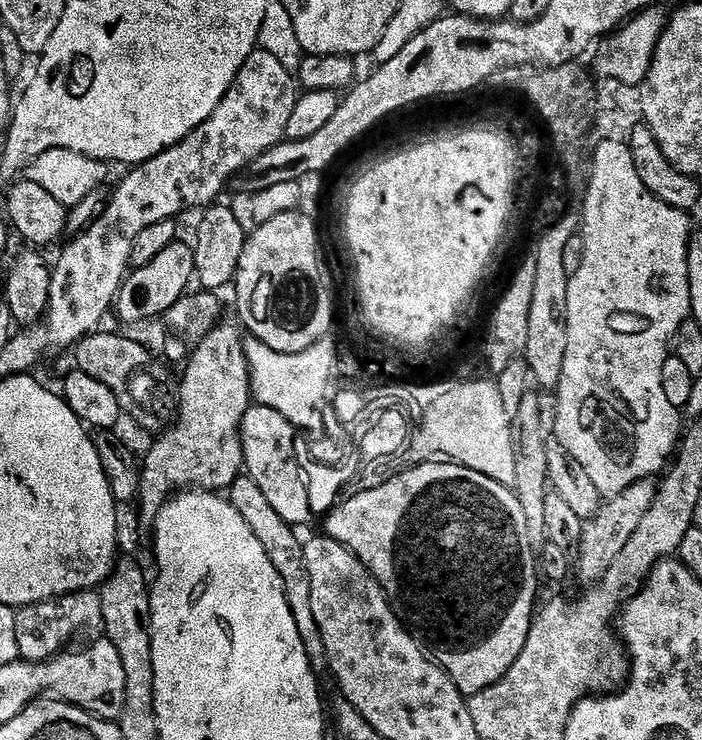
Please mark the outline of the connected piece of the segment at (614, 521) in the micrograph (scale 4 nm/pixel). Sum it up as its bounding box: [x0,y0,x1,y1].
[576,479,657,586]

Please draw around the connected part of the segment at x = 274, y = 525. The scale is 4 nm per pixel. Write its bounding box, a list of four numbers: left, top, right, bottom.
[230,478,328,674]

